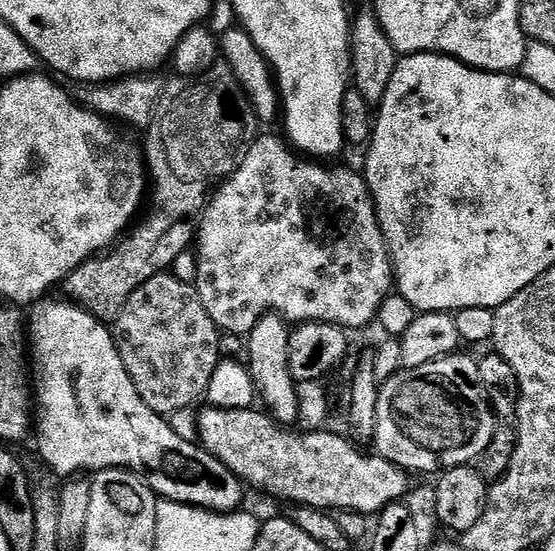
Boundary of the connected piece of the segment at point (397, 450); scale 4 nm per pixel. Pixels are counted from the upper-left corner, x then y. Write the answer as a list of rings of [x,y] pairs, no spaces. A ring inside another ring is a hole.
[[[448,355],[439,360],[420,364],[417,368],[399,370],[379,385],[371,438],[371,443],[376,444],[375,455],[382,457],[383,460],[389,460],[409,474],[415,472],[439,474],[449,468],[471,465],[490,446],[498,421],[492,417],[483,394],[479,392],[481,389],[478,387],[477,361],[460,355]]]

